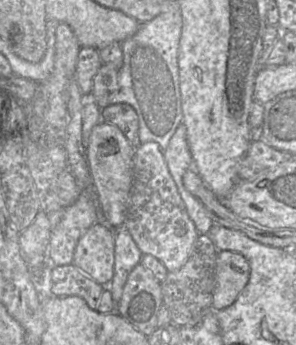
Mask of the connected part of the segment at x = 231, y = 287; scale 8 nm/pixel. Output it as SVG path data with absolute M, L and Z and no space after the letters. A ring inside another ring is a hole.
M219 251L212 309L218 311L232 305L247 285L249 278L250 265L243 255L233 251Z

